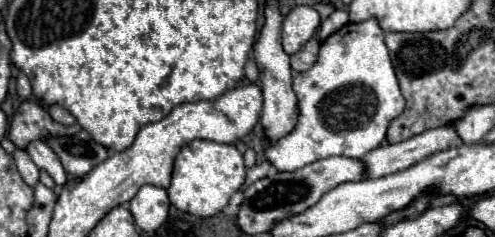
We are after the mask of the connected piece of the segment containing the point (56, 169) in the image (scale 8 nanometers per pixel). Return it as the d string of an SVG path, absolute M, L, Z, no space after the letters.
M34 141L26 147L26 153L32 157L32 161L36 163L38 169L46 171L56 185L64 185L68 181L66 171L58 159L58 155L44 143L44 141Z

